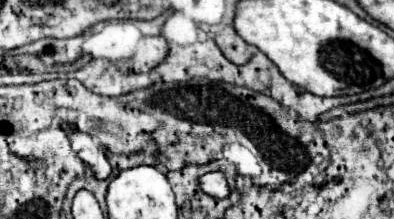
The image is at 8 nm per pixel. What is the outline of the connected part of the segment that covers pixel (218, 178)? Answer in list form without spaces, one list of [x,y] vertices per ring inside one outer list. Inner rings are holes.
[[[208,173],[200,179],[200,187],[204,193],[216,197],[216,199],[224,199],[228,197],[228,185],[226,185],[226,179],[222,173]]]

